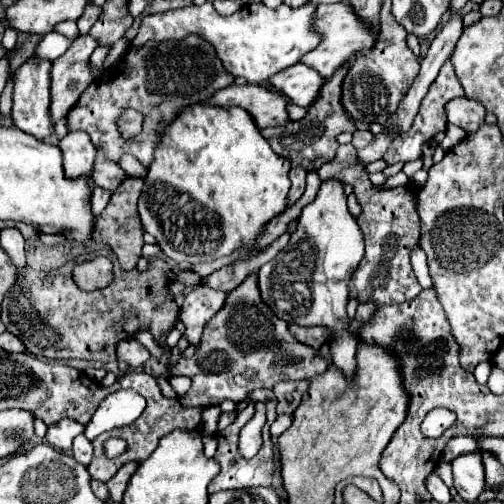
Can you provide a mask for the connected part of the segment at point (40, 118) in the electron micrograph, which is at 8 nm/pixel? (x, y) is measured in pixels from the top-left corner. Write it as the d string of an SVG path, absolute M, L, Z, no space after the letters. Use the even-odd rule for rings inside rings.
M30 57L16 69L16 83L12 93L12 113L16 113L16 127L36 139L46 139L54 131L50 119L50 61Z

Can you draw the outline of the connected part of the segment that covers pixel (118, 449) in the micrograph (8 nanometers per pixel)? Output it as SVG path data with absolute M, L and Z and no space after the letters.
M108 439L106 443L104 443L104 451L106 451L106 455L108 457L116 457L116 455L120 455L122 451L126 449L126 441L122 441L122 439Z

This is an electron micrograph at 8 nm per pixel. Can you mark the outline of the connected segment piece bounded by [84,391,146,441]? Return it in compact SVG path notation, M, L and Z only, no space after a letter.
M116 391L104 399L94 415L92 421L86 425L84 435L94 441L100 433L134 423L140 413L144 411L146 401L136 391Z

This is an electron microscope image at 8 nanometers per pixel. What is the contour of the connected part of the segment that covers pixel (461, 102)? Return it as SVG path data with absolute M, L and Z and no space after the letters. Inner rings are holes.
M468 97L450 99L450 103L444 109L446 109L446 121L462 127L466 133L474 133L484 123L484 115L486 115L484 105Z

